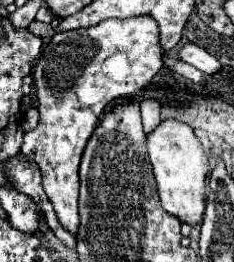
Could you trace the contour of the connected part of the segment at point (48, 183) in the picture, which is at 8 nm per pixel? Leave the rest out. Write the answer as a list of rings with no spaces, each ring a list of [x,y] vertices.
[[[149,17],[107,19],[97,27],[57,33],[43,47],[41,59],[33,67],[39,125],[23,133],[21,153],[37,163],[43,189],[67,231],[79,229],[79,161],[103,109],[111,101],[133,97],[145,87],[163,67],[161,55],[157,23]]]

